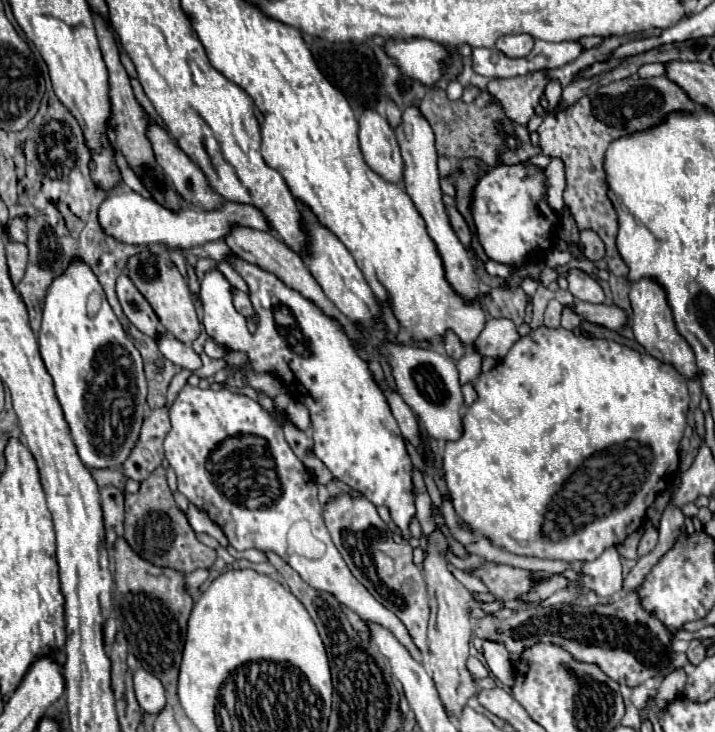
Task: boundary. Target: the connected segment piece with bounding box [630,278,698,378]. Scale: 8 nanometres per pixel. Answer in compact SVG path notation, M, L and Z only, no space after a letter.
M640 278L638 282L632 284L630 288L630 302L632 302L632 310L634 310L634 318L632 318L632 330L634 336L638 340L640 346L646 348L646 352L654 358L658 358L660 362L668 362L672 364L682 376L686 378L694 378L696 376L696 360L694 360L694 352L690 348L690 344L680 336L680 332L676 330L674 318L672 318L672 310L670 304L666 300L666 290L652 278Z

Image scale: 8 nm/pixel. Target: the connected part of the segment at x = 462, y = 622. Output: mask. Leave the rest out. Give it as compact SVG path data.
M436 530L430 536L428 542L428 554L424 560L424 578L428 584L428 598L430 598L430 622L428 622L428 648L430 652L424 656L424 668L430 670L436 690L440 694L440 700L448 708L450 714L458 716L462 708L466 706L468 698L474 696L480 688L494 688L496 682L492 678L474 678L466 670L466 658L468 658L468 638L470 638L470 608L480 606L487 613L500 610L502 606L498 602L492 604L476 604L472 600L472 594L448 572L446 560L442 556L442 550L446 550L446 540L440 530Z

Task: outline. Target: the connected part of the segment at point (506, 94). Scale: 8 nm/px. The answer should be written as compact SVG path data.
M536 70L534 74L514 78L494 78L488 82L488 92L500 100L506 114L518 124L528 124L534 108L548 84L548 70Z

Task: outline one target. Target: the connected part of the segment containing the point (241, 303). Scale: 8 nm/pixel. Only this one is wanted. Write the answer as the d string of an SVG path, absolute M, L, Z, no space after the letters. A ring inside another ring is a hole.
M238 290L234 292L234 306L236 306L238 312L242 312L244 318L252 318L256 314L254 308L252 308L252 302L248 298L248 294L244 294L244 292L238 292Z

